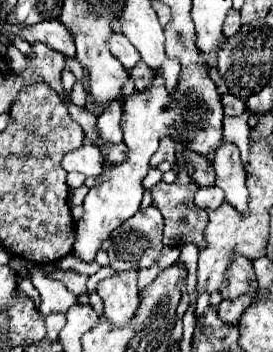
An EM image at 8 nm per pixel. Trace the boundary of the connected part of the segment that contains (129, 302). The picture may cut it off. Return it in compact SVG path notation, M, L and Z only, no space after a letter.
M121 271L109 279L97 283L99 297L103 299L103 317L111 321L113 327L123 327L133 319L139 309L141 297L137 291L137 273Z

